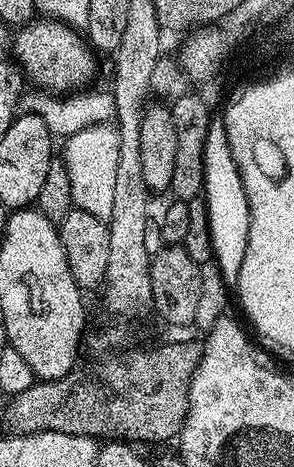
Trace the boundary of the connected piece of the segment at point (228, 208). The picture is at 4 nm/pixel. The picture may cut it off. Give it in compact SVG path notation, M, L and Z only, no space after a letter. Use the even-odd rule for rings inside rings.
M214 116L206 136L206 151L203 154L204 190L207 202L208 225L210 226L211 246L214 262L223 274L224 283L234 286L240 276L242 258L249 245L249 204L241 174L230 150L227 123L220 116Z

